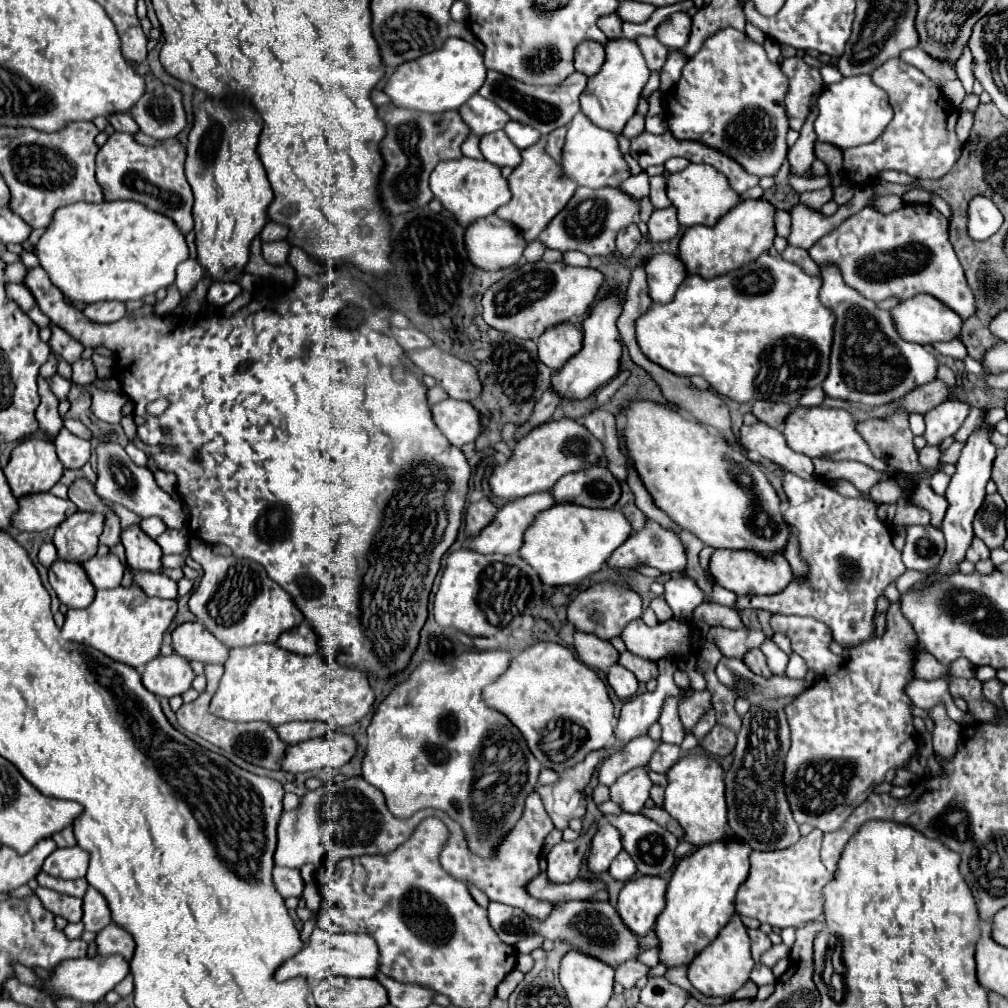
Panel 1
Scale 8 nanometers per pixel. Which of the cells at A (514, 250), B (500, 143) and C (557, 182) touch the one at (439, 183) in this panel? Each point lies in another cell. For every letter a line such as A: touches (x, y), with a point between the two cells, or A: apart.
A: touches (480, 219)
B: touches (491, 162)
C: touches (510, 194)

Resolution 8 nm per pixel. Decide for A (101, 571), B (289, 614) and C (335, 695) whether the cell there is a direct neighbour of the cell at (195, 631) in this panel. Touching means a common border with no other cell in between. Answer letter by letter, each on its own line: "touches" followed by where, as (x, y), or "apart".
A: apart
B: touches (213, 634)
C: touches (227, 658)

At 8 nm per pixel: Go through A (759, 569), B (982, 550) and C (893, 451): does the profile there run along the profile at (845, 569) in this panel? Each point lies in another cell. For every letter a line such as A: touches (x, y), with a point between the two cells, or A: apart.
A: touches (768, 594)
B: apart
C: apart

